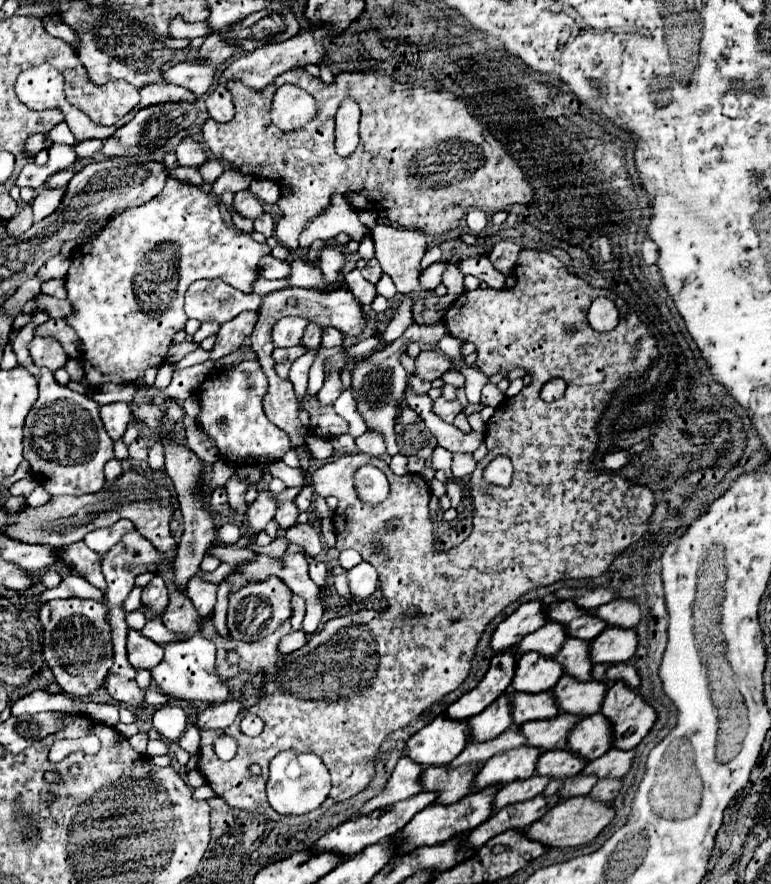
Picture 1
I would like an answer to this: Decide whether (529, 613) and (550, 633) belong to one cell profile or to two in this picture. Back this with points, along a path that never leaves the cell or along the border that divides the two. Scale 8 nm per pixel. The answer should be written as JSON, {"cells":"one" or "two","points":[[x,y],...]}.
{"cells":"two","points":[[518,645],[527,634],[535,632],[535,630],[542,628],[550,621]]}

